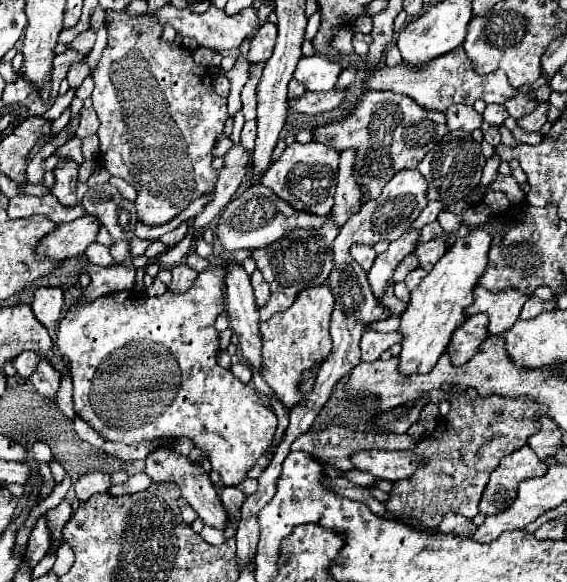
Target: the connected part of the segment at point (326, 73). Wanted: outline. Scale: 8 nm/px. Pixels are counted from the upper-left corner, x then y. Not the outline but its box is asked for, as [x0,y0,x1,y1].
[295,55,343,91]

